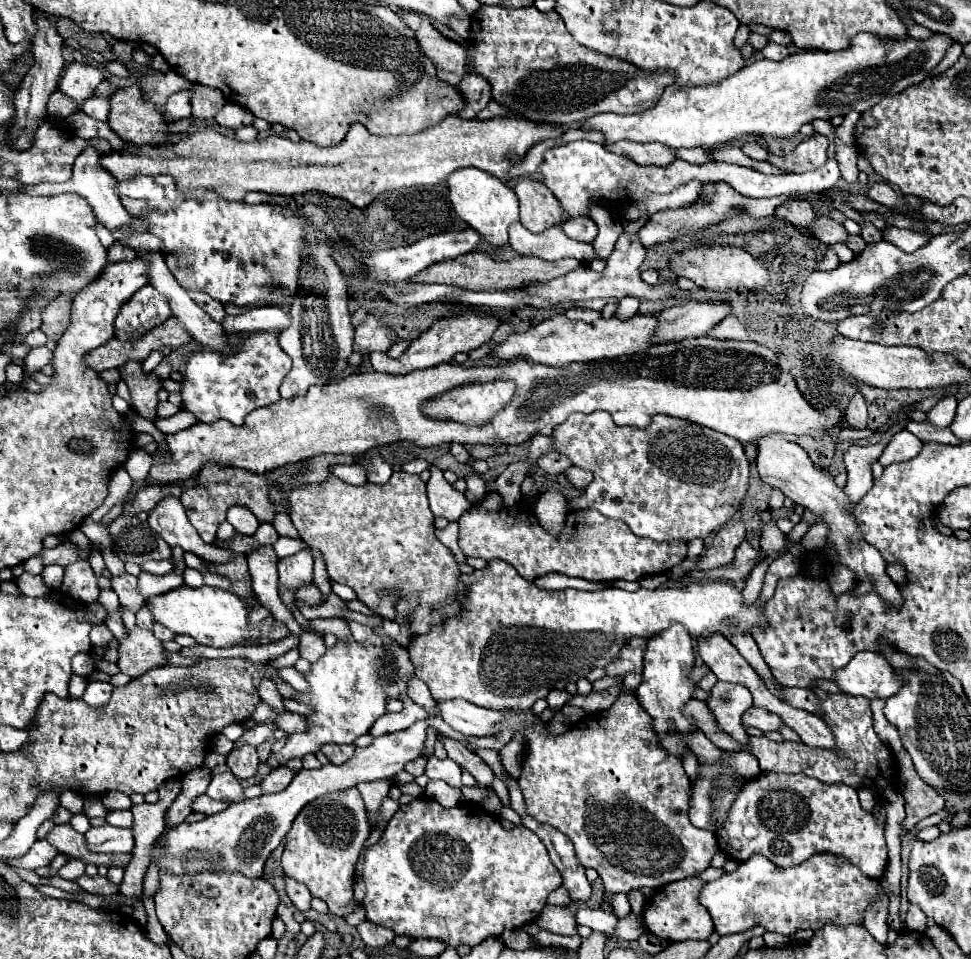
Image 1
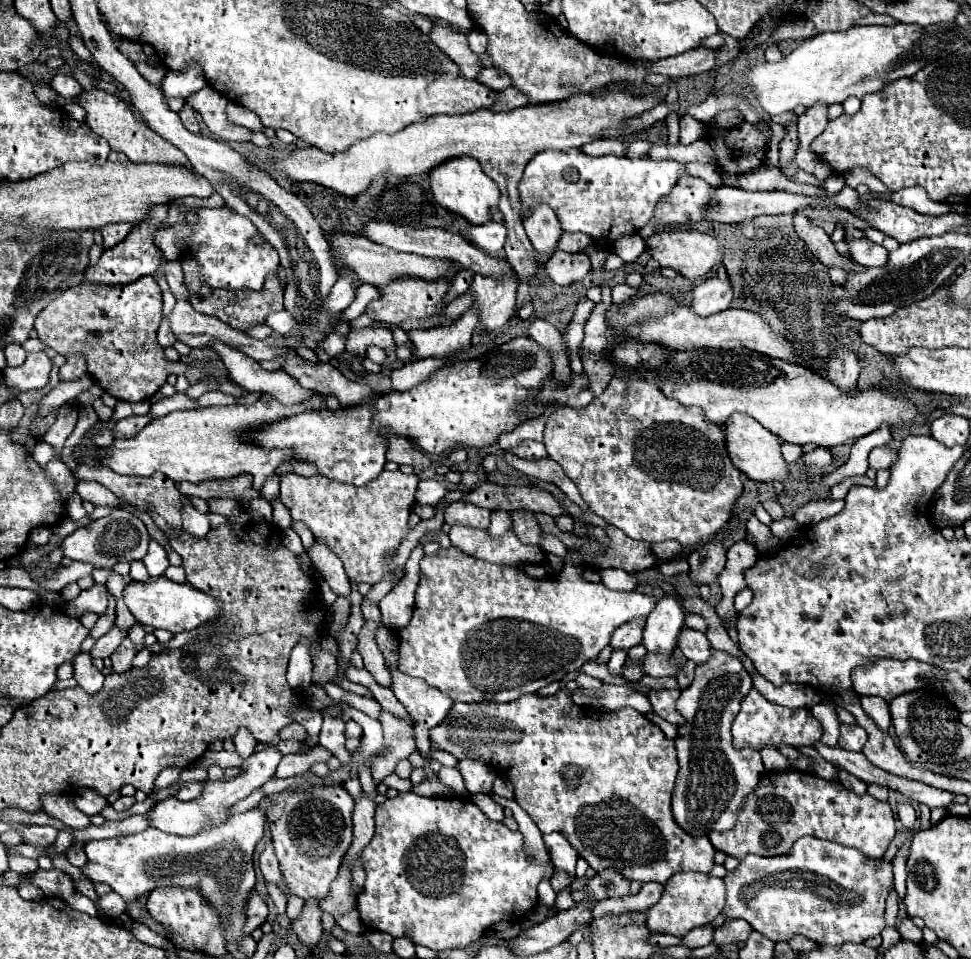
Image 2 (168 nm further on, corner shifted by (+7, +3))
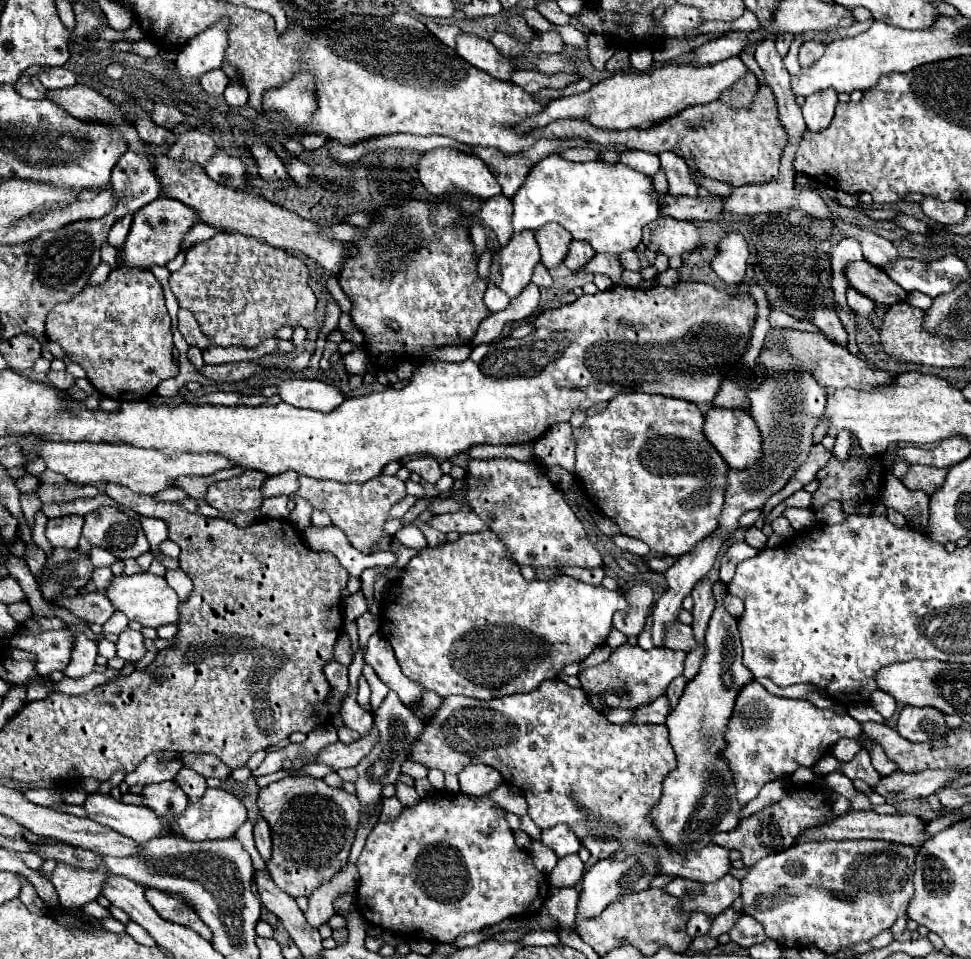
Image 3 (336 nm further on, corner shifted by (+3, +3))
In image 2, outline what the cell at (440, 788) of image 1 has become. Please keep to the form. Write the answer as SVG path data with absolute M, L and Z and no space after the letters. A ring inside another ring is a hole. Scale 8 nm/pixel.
M386 665L386 667L392 675L390 689L394 691L394 697L406 707L406 711L410 713L410 717L416 723L414 725L416 743L425 760L424 771L426 771L428 779L432 781L432 779L436 779L436 775L428 769L428 758L426 757L430 751L428 735L432 727L436 727L438 723L444 721L446 713L452 707L452 699L448 695L442 695L438 689L428 687L428 683L424 683L422 679L412 679L390 665Z

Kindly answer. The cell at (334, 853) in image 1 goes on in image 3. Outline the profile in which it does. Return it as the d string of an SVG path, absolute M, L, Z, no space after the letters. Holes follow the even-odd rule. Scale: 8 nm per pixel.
M284 777L260 789L258 807L272 829L272 861L268 873L272 881L292 897L308 897L324 879L332 879L344 861L358 827L360 803L356 795L346 793L314 777Z

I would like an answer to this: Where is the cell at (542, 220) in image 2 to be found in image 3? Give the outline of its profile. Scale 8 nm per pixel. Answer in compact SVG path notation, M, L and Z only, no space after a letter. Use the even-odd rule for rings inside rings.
M546 223L544 227L536 229L536 243L540 247L542 263L548 269L558 267L564 261L570 241L572 235L568 235L568 231L564 231L564 227L560 227L558 223Z

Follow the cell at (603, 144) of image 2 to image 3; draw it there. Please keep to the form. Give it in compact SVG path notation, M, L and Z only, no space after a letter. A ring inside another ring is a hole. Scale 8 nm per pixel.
M574 147L574 149L564 151L562 155L564 155L564 159L572 159L572 161L580 161L580 163L600 159L600 151L590 149L590 147Z

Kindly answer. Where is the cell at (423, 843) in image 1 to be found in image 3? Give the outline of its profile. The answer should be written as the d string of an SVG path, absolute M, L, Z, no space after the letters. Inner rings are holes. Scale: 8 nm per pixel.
M460 793L430 795L414 807L404 807L396 819L386 823L378 821L356 865L360 871L358 905L366 909L360 915L372 925L430 943L454 943L462 933L480 931L504 919L534 913L550 893L546 875L532 865L528 851L516 847L504 811L490 799L474 799Z

